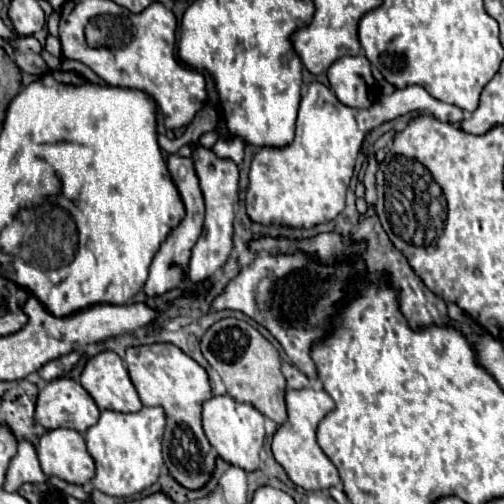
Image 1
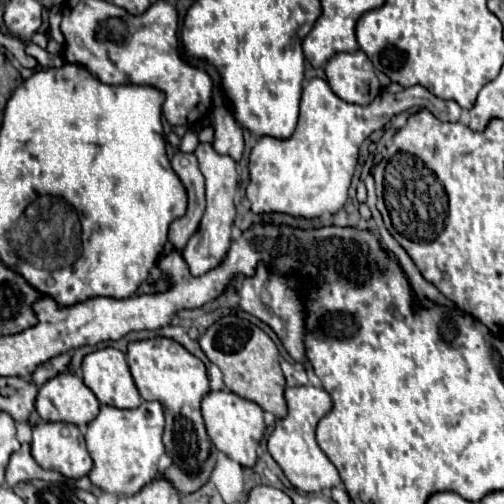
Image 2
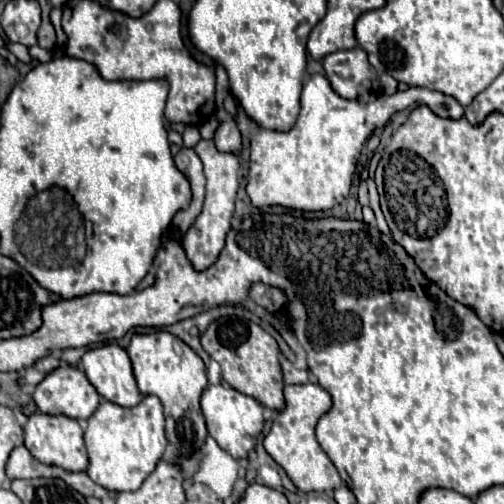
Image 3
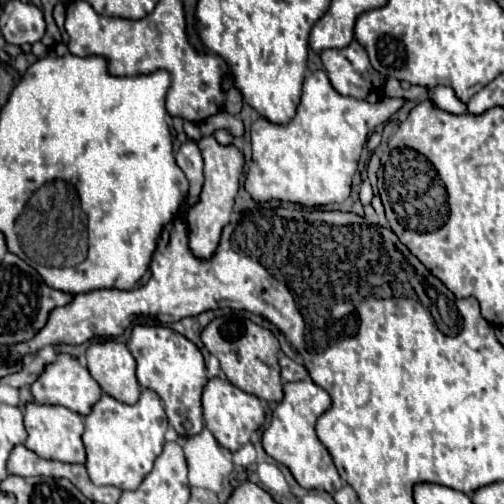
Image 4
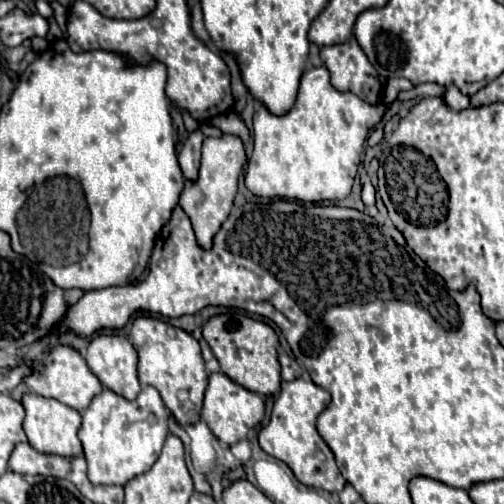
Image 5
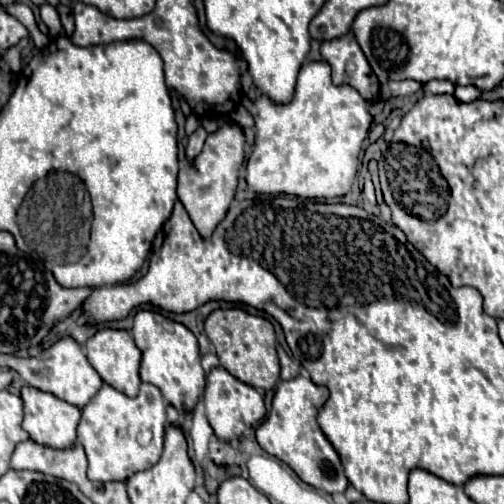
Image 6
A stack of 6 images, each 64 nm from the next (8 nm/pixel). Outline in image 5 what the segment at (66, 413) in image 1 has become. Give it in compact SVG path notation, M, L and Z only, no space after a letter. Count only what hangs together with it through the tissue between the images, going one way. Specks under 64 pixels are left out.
M58 346L54 348L48 358L44 362L38 364L38 368L34 372L30 372L28 376L24 376L24 382L28 386L30 392L36 392L40 396L48 396L48 398L56 398L66 406L72 406L76 410L84 410L90 400L100 394L102 384L100 380L94 376L94 372L88 368L86 360L82 358L82 354L78 350L74 350L72 346Z

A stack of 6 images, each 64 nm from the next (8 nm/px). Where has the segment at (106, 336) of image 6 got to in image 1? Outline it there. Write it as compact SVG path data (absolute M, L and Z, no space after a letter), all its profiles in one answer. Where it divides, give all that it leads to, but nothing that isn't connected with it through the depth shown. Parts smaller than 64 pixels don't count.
M104 350L88 358L80 376L80 384L94 398L100 410L138 412L142 408L140 396L122 358L112 350Z

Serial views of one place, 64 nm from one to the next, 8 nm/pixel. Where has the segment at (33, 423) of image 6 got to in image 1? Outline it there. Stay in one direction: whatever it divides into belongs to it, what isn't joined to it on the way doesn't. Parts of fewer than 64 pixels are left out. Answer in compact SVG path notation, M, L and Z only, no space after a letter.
M70 428L44 430L44 434L38 436L36 454L38 454L40 466L42 466L46 476L58 476L66 482L74 482L74 484L80 484L80 486L84 486L94 476L94 460L86 450L84 436L76 430L70 430Z

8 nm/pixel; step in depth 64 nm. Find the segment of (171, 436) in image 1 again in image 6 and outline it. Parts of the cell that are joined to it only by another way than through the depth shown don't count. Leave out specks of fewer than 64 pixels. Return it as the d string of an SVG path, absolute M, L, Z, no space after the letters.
M140 310L134 316L132 336L136 346L142 350L140 378L158 386L166 400L178 410L192 410L206 382L204 370L200 366L200 350L196 336L184 324L174 322L154 310Z

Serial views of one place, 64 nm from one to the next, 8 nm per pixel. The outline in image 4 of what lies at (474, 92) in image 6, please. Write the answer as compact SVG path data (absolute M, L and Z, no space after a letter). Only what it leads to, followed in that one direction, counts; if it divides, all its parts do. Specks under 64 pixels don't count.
M436 86L436 88L432 88L430 90L430 98L432 98L432 102L438 106L438 108L442 108L442 110L446 110L446 112L452 112L452 114L462 114L462 112L466 112L466 104L456 96L456 92L452 90L452 88L448 88L448 86Z

